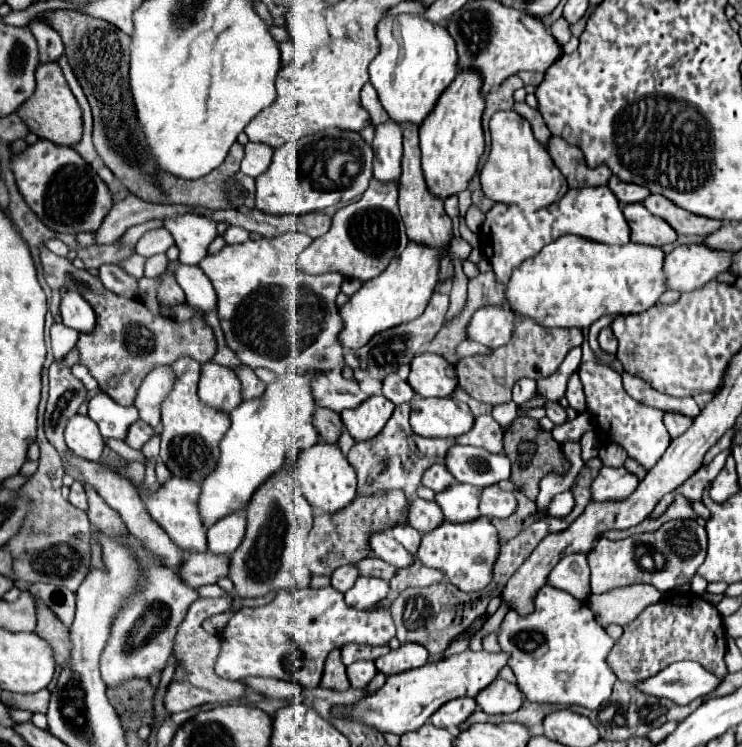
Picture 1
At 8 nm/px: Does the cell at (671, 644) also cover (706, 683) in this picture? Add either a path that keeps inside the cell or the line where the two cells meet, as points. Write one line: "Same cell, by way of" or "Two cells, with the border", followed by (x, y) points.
Two cells, with the border (634, 683), (650, 679), (651, 676), (658, 675), (667, 666), (678, 661), (695, 661), (712, 675), (722, 677)

